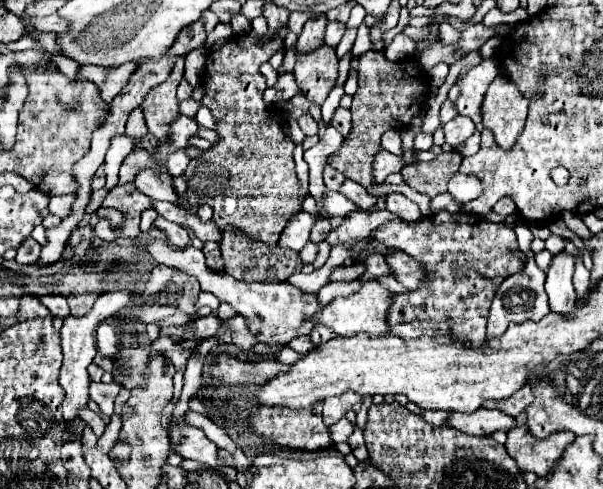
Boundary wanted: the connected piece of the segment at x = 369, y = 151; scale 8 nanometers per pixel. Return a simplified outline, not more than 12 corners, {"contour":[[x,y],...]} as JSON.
{"contour":[[359,57],[353,129],[329,163],[369,187],[381,135],[407,129],[427,73]]}

